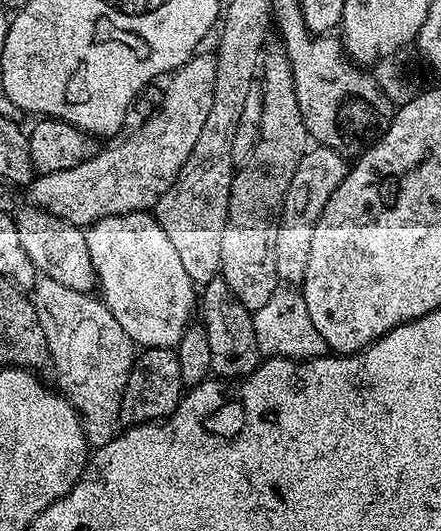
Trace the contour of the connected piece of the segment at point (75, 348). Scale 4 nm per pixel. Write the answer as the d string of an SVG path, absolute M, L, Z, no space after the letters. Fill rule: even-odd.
M42 275L33 283L31 299L39 314L43 334L47 334L47 346L51 350L53 359L52 371L57 372L58 385L56 384L56 387L80 413L85 441L94 449L107 446L107 442L111 442L117 435L121 424L119 406L135 359L133 341L125 333L123 326L119 326L119 322L115 322L113 312L106 306L105 301L88 291L80 292L63 286L60 282L55 282L54 278Z

